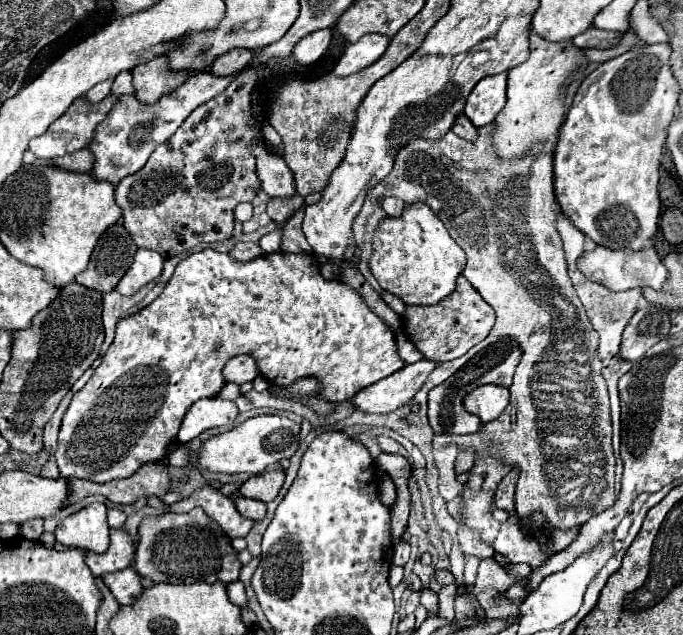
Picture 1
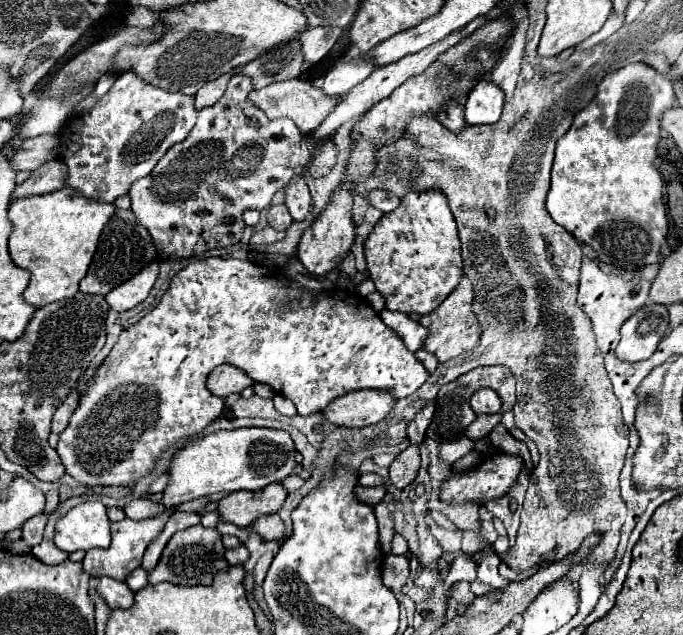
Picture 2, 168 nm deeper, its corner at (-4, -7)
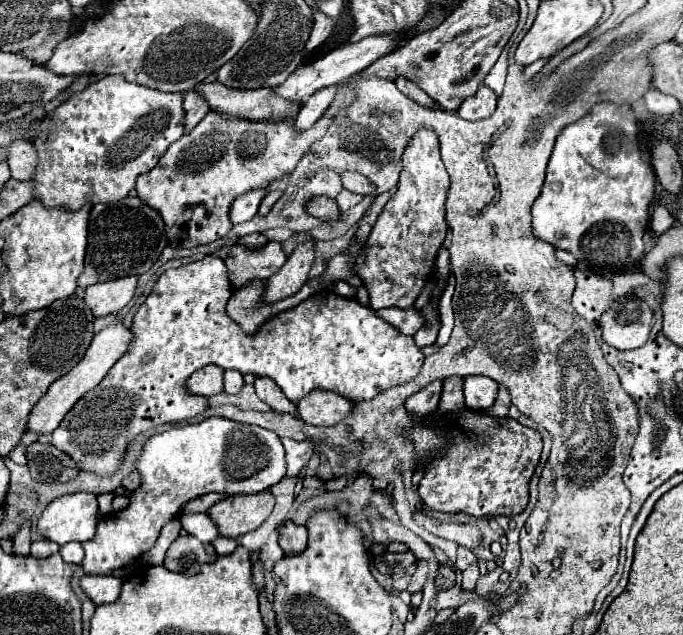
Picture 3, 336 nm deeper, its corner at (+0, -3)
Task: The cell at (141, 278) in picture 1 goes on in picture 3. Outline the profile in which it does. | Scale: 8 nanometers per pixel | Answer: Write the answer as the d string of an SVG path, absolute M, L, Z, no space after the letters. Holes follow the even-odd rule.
M130 276L130 278L118 278L112 282L94 284L84 290L82 300L96 318L102 318L102 316L122 310L132 300L136 282L138 282L138 278Z

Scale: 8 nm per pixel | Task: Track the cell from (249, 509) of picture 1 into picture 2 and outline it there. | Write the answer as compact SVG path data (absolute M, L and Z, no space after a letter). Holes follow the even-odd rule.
M270 514L270 516L260 516L254 520L252 524L254 532L258 532L264 540L280 540L284 534L284 522L280 520L278 514Z

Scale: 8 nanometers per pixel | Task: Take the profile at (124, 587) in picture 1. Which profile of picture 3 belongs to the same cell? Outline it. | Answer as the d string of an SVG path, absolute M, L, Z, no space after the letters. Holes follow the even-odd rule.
M88 576L80 578L80 588L94 604L108 604L120 596L122 580L116 576Z

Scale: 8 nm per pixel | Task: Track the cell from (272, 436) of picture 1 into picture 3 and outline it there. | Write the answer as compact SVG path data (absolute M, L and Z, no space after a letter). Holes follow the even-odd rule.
M210 416L202 422L174 426L148 438L136 460L136 472L142 476L142 482L130 492L128 508L104 516L98 522L94 538L82 544L86 552L82 568L86 574L112 574L128 562L138 560L156 544L160 530L178 518L182 506L192 498L208 492L232 496L272 488L286 476L286 460L284 446L272 430Z

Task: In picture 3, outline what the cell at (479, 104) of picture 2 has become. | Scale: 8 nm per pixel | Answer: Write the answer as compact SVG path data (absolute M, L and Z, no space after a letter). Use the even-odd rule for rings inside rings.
M482 86L474 96L470 96L470 100L462 102L462 106L458 108L458 116L464 120L482 120L492 116L494 110L496 110L496 94L490 88Z

